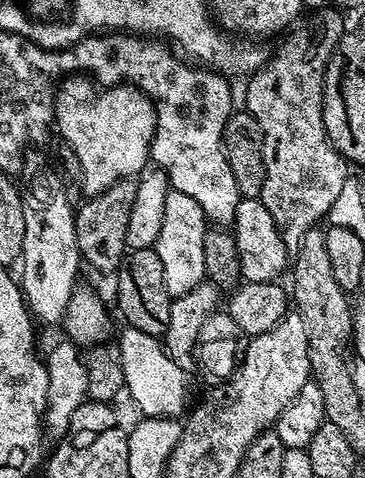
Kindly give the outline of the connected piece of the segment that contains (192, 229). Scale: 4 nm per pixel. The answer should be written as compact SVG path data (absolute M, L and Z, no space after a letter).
M169 188L166 211L162 215L162 231L158 231L154 248L158 259L162 259L162 275L166 279L168 294L173 299L186 295L194 286L205 280L203 243L209 228L210 222L202 207L190 195L182 195L182 191Z

